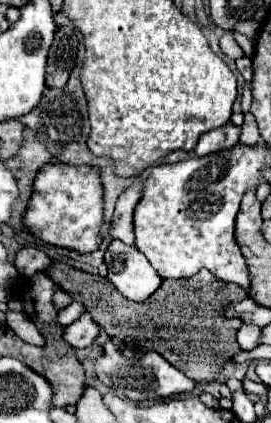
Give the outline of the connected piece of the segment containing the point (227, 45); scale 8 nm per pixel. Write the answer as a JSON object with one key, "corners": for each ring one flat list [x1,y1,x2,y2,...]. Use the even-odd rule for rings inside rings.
{"corners":[[225,33,225,35,221,37,221,51,223,51,227,57,231,57,231,59,243,57,241,47,239,47,239,45,235,43,235,39,233,39,233,33]]}

